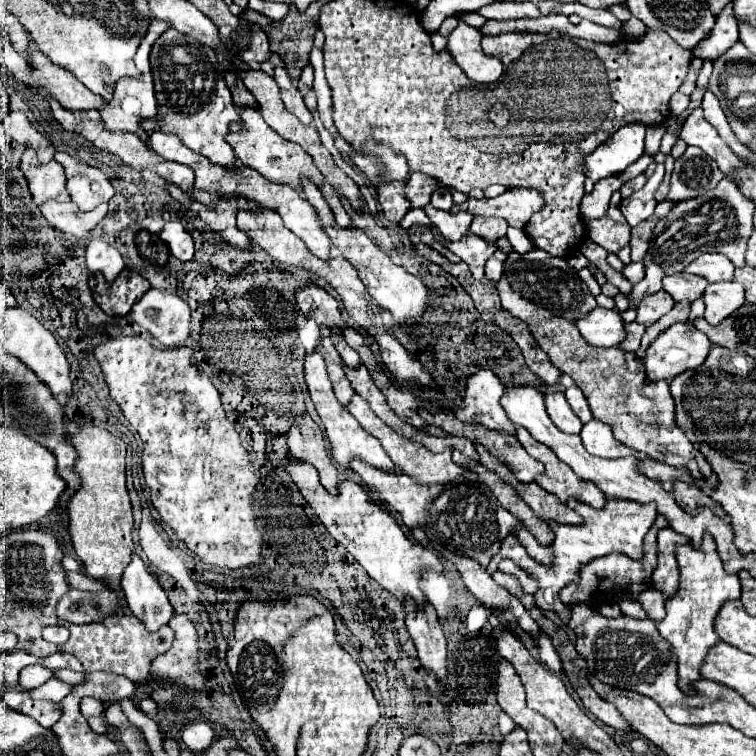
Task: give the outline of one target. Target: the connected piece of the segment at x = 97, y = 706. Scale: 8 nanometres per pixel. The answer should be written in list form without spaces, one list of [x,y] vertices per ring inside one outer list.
[[[84,697],[84,701],[80,701],[80,711],[84,717],[98,717],[104,711],[104,703],[94,697]]]

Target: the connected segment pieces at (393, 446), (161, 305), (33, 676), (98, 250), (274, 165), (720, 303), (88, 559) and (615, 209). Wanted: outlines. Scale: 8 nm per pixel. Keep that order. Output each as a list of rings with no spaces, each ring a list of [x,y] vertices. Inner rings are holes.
[[[354,395],[346,409],[358,419],[358,423],[360,423],[368,433],[372,433],[372,435],[382,443],[382,447],[386,449],[386,453],[388,453],[390,459],[394,461],[396,469],[404,471],[404,473],[410,475],[412,479],[430,485],[430,483],[446,483],[446,481],[454,481],[454,479],[458,479],[458,477],[466,477],[468,471],[466,471],[464,467],[458,467],[458,465],[450,459],[450,453],[452,453],[452,451],[430,453],[424,445],[414,443],[414,441],[410,441],[410,439],[406,439],[406,437],[400,437],[394,429],[390,429],[382,419],[378,419],[378,417],[374,415],[374,411],[370,409],[370,405],[368,405],[360,395]]]
[[[152,287],[134,303],[130,315],[164,347],[180,347],[188,339],[190,307],[174,293]]]
[[[30,665],[20,671],[20,687],[22,689],[36,689],[42,683],[46,683],[50,677],[52,677],[50,669],[46,669],[42,665]]]
[[[92,239],[86,247],[86,265],[90,273],[104,273],[106,281],[114,281],[124,269],[122,255],[104,239]]]
[[[252,107],[240,109],[240,121],[230,125],[230,133],[226,135],[226,141],[234,149],[236,157],[245,166],[262,173],[270,181],[298,183],[300,177],[308,177],[308,179],[314,179],[318,183],[318,187],[326,185],[326,183],[320,181],[320,179],[324,179],[324,175],[318,173],[316,165],[312,163],[312,157],[300,145],[290,143],[284,137],[280,137],[272,127],[266,125],[262,115],[256,109],[252,109]]]
[[[736,281],[730,283],[710,283],[704,291],[704,303],[706,303],[706,313],[704,319],[710,325],[718,325],[722,319],[732,315],[738,307],[744,305],[744,287]]]
[[[86,425],[78,433],[70,435],[72,445],[78,451],[76,473],[82,477],[82,489],[74,493],[68,503],[70,515],[70,535],[78,559],[82,561],[84,573],[92,579],[100,579],[106,587],[118,591],[118,599],[124,599],[120,589],[120,577],[132,561],[134,541],[132,541],[132,505],[126,491],[124,479],[124,459],[126,445],[116,435],[106,429]]]
[[[614,191],[606,215],[584,223],[588,225],[588,237],[600,247],[604,247],[608,253],[616,253],[618,249],[626,247],[630,241],[630,225],[626,223],[620,211],[620,201],[622,201],[620,191]]]

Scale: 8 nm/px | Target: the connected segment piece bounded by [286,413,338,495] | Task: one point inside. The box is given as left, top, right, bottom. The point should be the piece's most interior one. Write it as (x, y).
(305, 440)

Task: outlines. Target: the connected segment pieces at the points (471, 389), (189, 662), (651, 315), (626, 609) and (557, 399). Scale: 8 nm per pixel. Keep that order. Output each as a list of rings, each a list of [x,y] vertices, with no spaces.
[[[482,369],[480,373],[470,375],[466,381],[462,405],[458,407],[458,419],[464,423],[482,423],[488,429],[514,435],[514,425],[508,421],[500,405],[502,393],[504,385],[492,371]]]
[[[174,615],[168,623],[176,637],[174,637],[174,643],[172,647],[168,649],[168,653],[156,657],[152,661],[152,677],[154,679],[160,679],[160,681],[174,681],[186,689],[202,689],[204,685],[204,677],[200,675],[198,667],[196,667],[196,661],[198,661],[198,635],[196,635],[196,629],[194,629],[194,623],[188,619],[188,615]]]
[[[658,291],[654,295],[644,297],[644,301],[640,301],[638,305],[638,323],[642,325],[652,325],[656,323],[664,313],[668,313],[676,303],[672,301],[672,297],[666,291]]]
[[[620,597],[620,601],[616,601],[618,603],[618,607],[620,607],[620,611],[624,613],[624,615],[632,615],[632,617],[640,617],[640,619],[646,619],[648,615],[644,613],[644,609],[640,607],[640,603],[638,601],[628,601],[628,597]]]
[[[560,391],[548,393],[548,395],[546,395],[546,411],[548,411],[548,417],[552,419],[552,423],[554,423],[560,431],[564,431],[564,433],[574,433],[574,435],[580,433],[582,423],[580,423],[580,419],[576,417],[576,413],[570,409],[564,393],[560,393]]]

